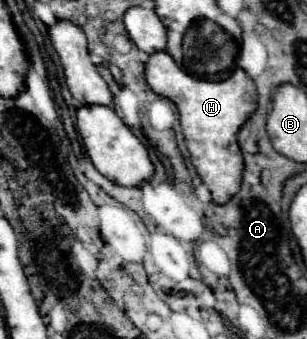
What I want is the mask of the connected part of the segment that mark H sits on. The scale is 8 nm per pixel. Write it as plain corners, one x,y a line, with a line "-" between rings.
160,50
154,52
146,62
146,80
156,94
176,104
186,148
192,156
190,160
202,182
210,188
214,203
226,204
230,196
238,192
242,180
244,162
236,134
246,122
248,114
252,114
256,108
258,92
252,78
242,68
236,68
232,76
220,82
200,79
179,66
168,52

